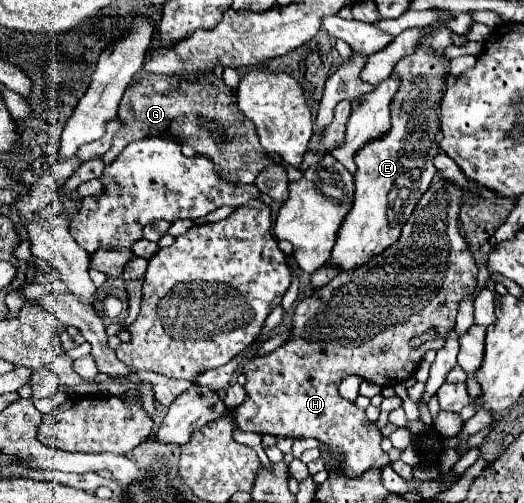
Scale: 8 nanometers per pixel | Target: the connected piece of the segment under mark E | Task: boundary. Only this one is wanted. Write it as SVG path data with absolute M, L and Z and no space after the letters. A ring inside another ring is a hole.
M438 21L436 31L420 41L414 55L398 61L392 73L398 75L402 81L398 93L390 103L390 133L386 133L382 141L366 145L366 149L360 149L354 157L354 163L358 167L354 175L354 203L338 229L336 245L328 261L328 265L338 267L340 271L350 273L394 245L404 223L408 221L420 197L426 193L436 175L436 167L432 161L438 153L438 105L446 87L444 73L448 65L448 61L440 55L448 45L452 45L452 31L442 27L442 23L444 21Z

